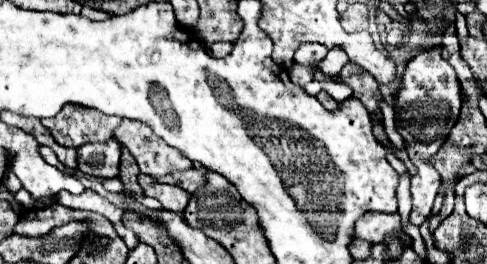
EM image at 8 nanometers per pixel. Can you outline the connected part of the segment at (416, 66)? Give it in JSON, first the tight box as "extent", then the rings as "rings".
{"extent":[396,52,462,226],"rings":[[[420,52],[408,62],[402,84],[404,86],[396,96],[396,112],[398,112],[396,126],[406,142],[406,152],[418,170],[418,174],[412,176],[410,222],[420,226],[430,216],[440,186],[440,174],[430,164],[430,158],[436,154],[436,150],[440,150],[440,146],[448,138],[448,132],[462,108],[460,82],[456,78],[454,68],[446,60],[442,60],[440,52]]]}

